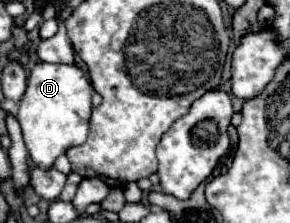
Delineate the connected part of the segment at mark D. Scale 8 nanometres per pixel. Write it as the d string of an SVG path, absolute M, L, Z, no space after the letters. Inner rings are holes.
M77 62L35 64L27 80L27 92L23 94L19 102L17 120L23 130L27 152L39 168L51 168L59 154L87 140L89 120L91 120L91 110L93 110L93 104L91 104L93 92L95 90L91 86L89 72L81 68Z

